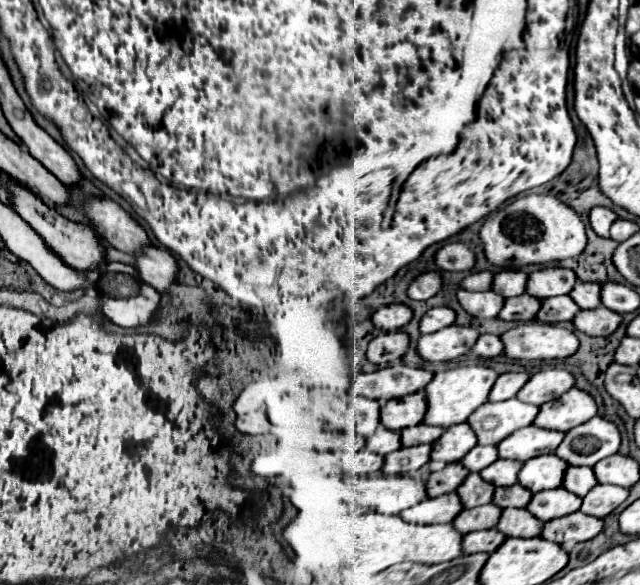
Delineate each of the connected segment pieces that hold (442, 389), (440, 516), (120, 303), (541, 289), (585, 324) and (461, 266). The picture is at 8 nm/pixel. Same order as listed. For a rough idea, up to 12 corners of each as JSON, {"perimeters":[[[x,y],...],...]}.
{"perimeters":[[[486,366],[436,372],[424,424],[462,424],[498,380]],[[458,494],[428,498],[400,512],[412,524],[452,522]],[[160,292],[98,298],[102,314],[122,328],[154,318]],[[560,266],[528,276],[528,294],[570,294],[578,276]],[[600,306],[580,310],[574,326],[588,336],[610,336],[622,316]],[[462,242],[442,246],[436,266],[446,272],[472,270],[476,254]]]}

